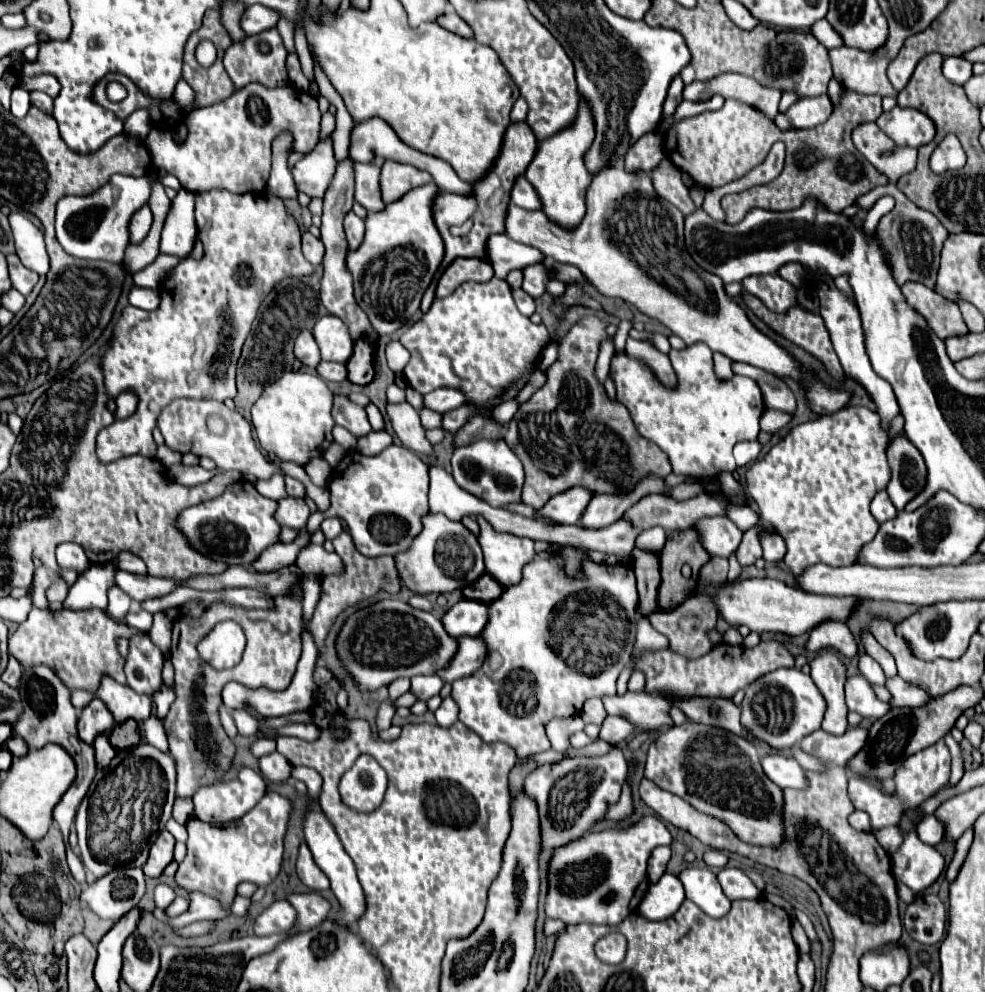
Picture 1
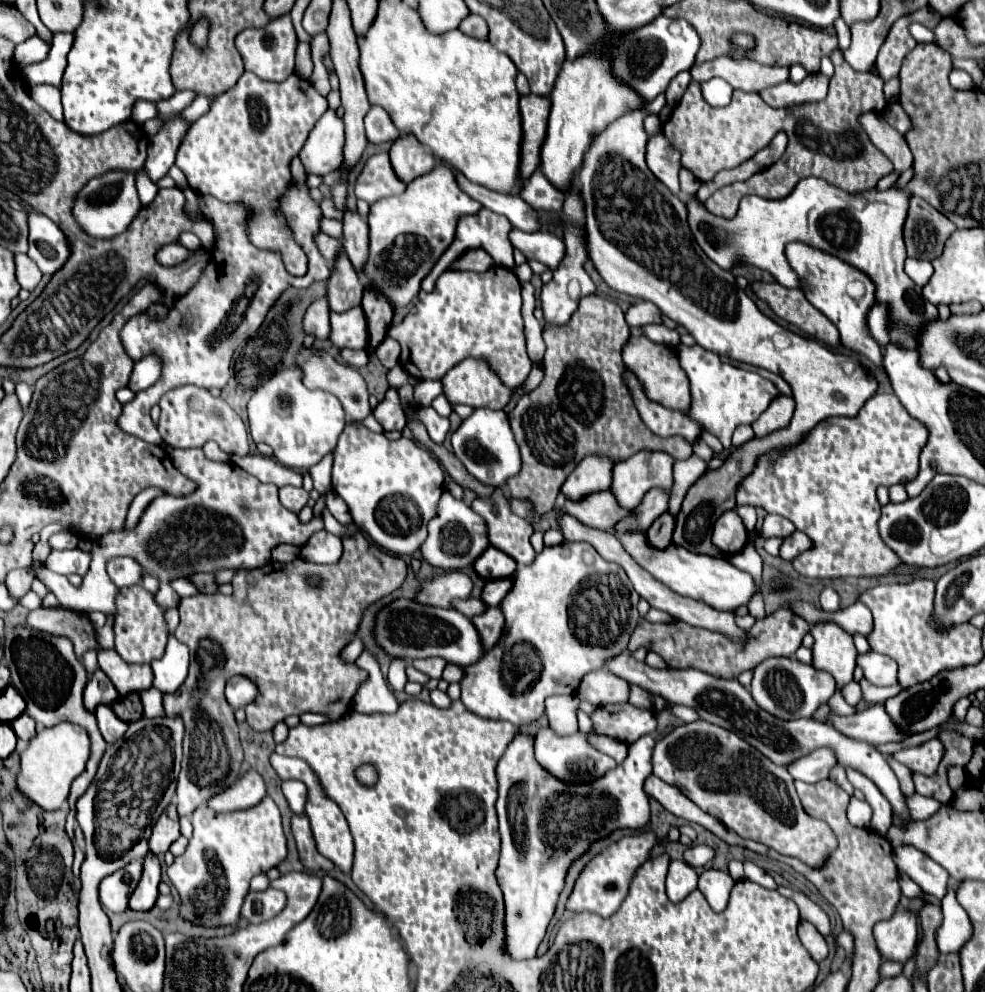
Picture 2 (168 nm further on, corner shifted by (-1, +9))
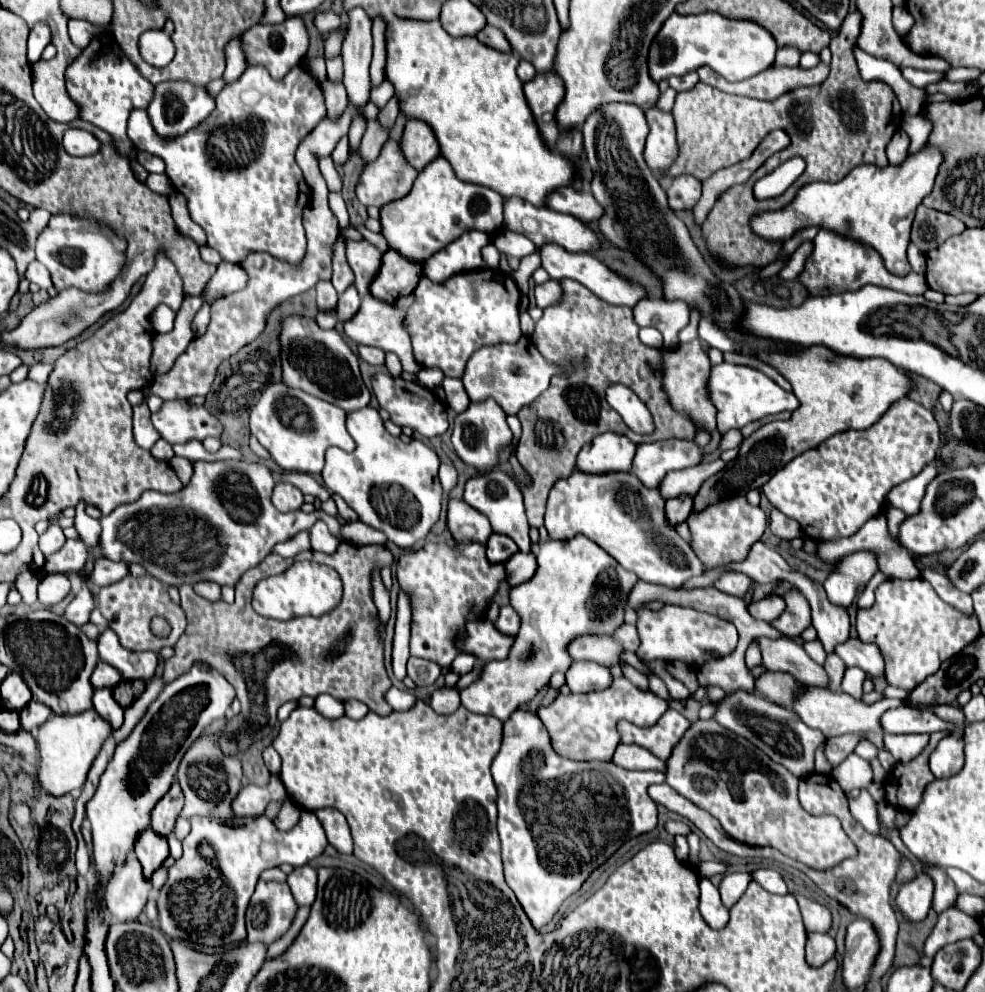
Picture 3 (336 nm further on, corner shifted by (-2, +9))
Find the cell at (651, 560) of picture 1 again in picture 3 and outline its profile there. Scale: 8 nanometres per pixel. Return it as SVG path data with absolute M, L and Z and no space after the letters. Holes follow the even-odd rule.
M680 495L666 501L666 513L672 525L686 521L690 511L692 511L692 495Z

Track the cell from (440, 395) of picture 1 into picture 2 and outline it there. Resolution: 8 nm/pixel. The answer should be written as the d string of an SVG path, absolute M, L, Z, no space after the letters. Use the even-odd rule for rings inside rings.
M465 359L455 365L443 379L443 395L451 405L471 405L503 409L509 403L513 389L505 387L499 377L477 359Z

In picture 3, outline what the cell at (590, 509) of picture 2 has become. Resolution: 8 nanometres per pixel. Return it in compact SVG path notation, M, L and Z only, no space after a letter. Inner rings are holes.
M574 469L570 477L562 477L554 483L548 495L548 507L544 515L544 527L548 529L550 539L572 539L576 533L584 533L588 539L598 543L606 553L610 553L624 569L638 575L638 579L646 583L666 585L678 589L690 575L702 575L704 565L692 553L688 543L676 533L676 529L668 523L664 511L664 497L660 495L660 487L648 489L642 481L632 473L584 473Z

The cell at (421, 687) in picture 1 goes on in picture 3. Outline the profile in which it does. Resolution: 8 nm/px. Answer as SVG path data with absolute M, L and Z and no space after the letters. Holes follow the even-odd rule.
M426 543L420 549L404 551L396 563L396 575L402 589L412 589L412 601L416 601L416 613L412 615L412 639L410 639L410 655L428 659L438 663L440 667L448 667L454 657L460 653L456 647L458 637L466 633L468 617L476 617L476 621L486 619L486 609L492 603L500 583L506 579L504 563L490 563L486 557L486 545L482 543L456 543L454 547L446 543Z

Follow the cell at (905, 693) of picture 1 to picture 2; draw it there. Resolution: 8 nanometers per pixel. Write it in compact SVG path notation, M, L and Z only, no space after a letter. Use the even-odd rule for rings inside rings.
M875 651L859 655L857 665L865 671L865 679L869 679L873 685L899 685L899 667L895 661L887 655L879 655Z

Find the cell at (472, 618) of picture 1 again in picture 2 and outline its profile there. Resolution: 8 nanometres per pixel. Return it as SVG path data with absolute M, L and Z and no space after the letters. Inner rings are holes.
M511 577L507 579L499 579L499 581L487 581L487 585L483 587L483 593L481 593L481 601L487 605L487 607L495 607L501 603L501 599L507 595L507 591L511 589Z

